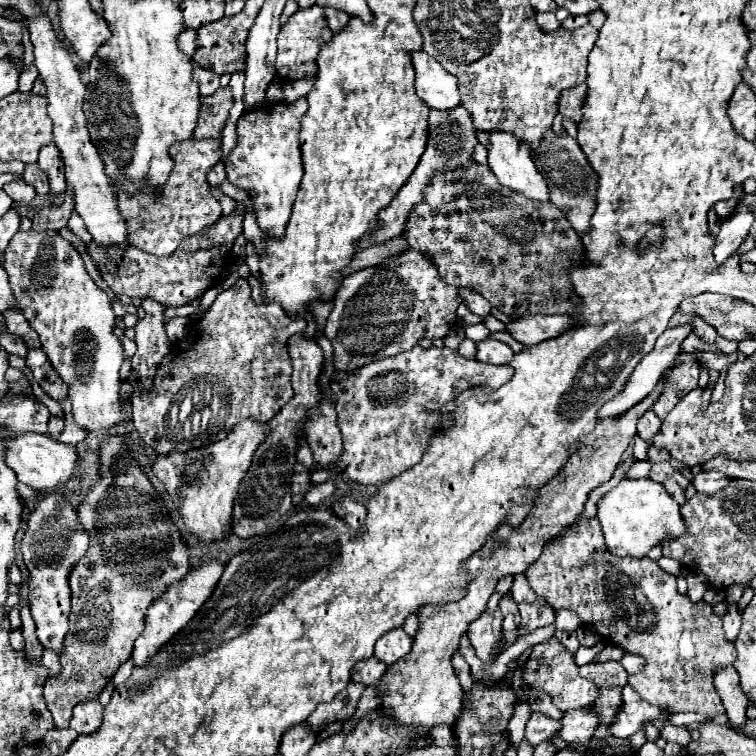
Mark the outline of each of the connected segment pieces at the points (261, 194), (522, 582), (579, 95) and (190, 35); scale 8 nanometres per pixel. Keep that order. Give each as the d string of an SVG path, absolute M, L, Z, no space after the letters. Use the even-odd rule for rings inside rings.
M301 97L294 103L283 101L273 104L269 110L268 105L263 105L261 109L244 112L237 122L236 147L226 161L228 181L252 193L260 229L276 237L284 235L284 227L288 223L292 203L302 179L298 131L306 109L306 98Z
M516 575L514 577L514 585L518 585L518 589L512 587L512 595L516 599L516 603L536 603L536 605L548 605L548 601L544 601L544 597L536 597L536 593L530 589L528 581L524 575Z
M576 85L572 89L564 89L564 93L560 95L560 105L558 105L558 113L566 119L572 119L574 123L582 121L582 107L586 101L586 91L588 85Z
M188 27L182 29L180 37L178 37L178 45L180 45L180 51L194 55L196 53L196 31L188 29Z

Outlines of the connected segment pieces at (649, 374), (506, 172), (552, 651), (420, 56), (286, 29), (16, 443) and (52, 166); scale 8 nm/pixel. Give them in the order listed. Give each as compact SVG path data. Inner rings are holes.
M686 323L682 327L676 327L676 329L668 329L664 331L658 339L656 339L656 345L654 349L642 357L642 361L636 365L636 369L632 371L632 377L628 377L628 385L624 385L624 389L612 399L612 401L606 401L598 413L598 421L602 419L608 419L608 417L618 417L622 413L626 413L630 407L634 407L636 403L640 403L648 393L652 393L652 389L656 387L658 379L662 377L662 373L670 367L670 363L676 359L676 355L680 353L680 345L682 341L686 339L686 335L692 331L692 323Z
M494 131L488 147L488 167L500 185L532 201L550 201L548 185L532 161L532 153L516 141L514 135Z
M554 637L550 641L534 645L532 655L524 663L524 679L532 687L546 691L560 711L588 707L596 699L596 695L598 695L598 687L592 681L582 679L578 675L578 665L574 663L574 655L570 651L566 651Z
M418 51L412 53L412 63L416 69L416 93L428 107L452 109L460 103L456 77L446 73L434 57Z
M318 5L308 7L308 9L298 9L282 25L282 31L278 37L278 57L276 57L278 77L286 79L286 81L296 81L302 77L316 77L316 73L318 73L316 57L320 53L320 45L328 43L332 37L334 37L334 33L330 31L330 27L326 23L324 9L320 9Z
M18 433L6 441L8 453L6 453L6 463L12 467L18 475L18 481L26 483L28 487L40 491L40 493L52 493L58 487L66 485L74 477L74 467L80 463L78 451L74 445L66 445L60 441L54 441L46 435L40 433Z
M48 143L44 149L40 149L38 165L42 171L48 173L50 177L50 191L52 193L62 193L66 189L66 179L64 179L64 163L60 157L60 151L54 143Z

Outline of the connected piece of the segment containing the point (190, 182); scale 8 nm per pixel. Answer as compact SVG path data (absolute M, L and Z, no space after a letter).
M194 137L188 141L180 141L172 145L172 157L176 161L170 179L166 185L160 189L158 195L140 193L136 197L130 197L124 191L116 191L118 195L118 207L122 217L128 223L128 241L130 245L158 255L158 257L170 257L180 241L186 237L202 231L204 227L212 225L218 221L222 215L220 203L210 195L210 185L206 181L208 169L220 161L220 141L216 139L200 139L196 141Z

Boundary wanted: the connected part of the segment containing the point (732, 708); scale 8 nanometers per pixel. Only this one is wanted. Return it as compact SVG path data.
M732 665L716 669L714 675L716 691L726 707L726 715L734 727L740 727L748 721L746 707L750 705L748 697L744 697L744 691L740 689L740 677Z

